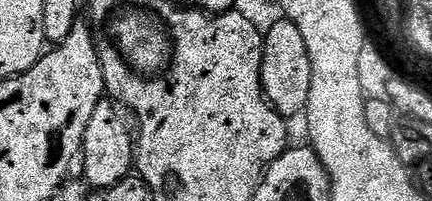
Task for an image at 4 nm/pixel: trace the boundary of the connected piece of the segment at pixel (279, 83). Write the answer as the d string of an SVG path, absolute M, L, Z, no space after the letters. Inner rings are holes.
M279 17L271 28L266 28L263 36L261 81L263 94L267 96L267 102L274 107L278 115L302 116L306 112L309 89L313 85L313 61L309 57L309 45L301 29L286 17Z

